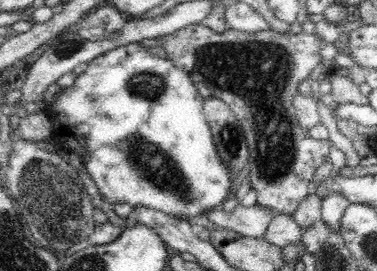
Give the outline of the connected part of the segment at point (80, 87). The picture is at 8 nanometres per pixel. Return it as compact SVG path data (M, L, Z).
M140 43L118 46L118 48L108 50L102 56L91 60L87 69L77 76L72 85L66 87L59 94L59 97L45 109L45 112L52 120L52 125L54 125L54 131L48 139L57 142L57 146L62 149L74 152L74 154L78 154L82 158L83 166L85 166L88 174L95 182L102 199L110 204L124 202L124 204L129 204L132 208L143 206L144 208L151 208L152 210L169 214L169 216L179 217L180 220L187 220L189 216L204 216L212 208L221 208L222 202L230 196L230 188L232 188L230 169L218 157L211 127L204 117L203 98L198 93L198 87L195 86L195 82L188 76L188 73L178 68L170 59L152 55L147 47L140 45Z

